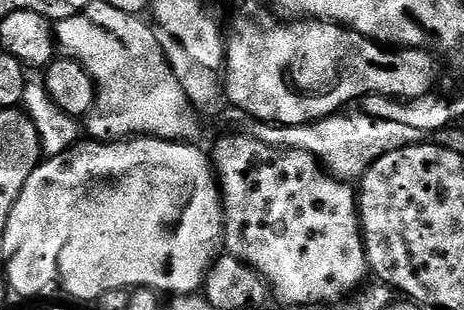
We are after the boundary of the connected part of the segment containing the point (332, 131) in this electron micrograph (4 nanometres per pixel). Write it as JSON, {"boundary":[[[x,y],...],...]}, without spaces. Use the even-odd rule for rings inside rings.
{"boundary":[[[359,109],[335,112],[317,123],[296,127],[280,127],[274,123],[252,122],[249,134],[270,147],[308,151],[335,178],[355,181],[385,153],[395,152],[398,147],[413,147],[421,135],[406,125],[369,116]],[[354,110],[354,111],[351,111]]]}

